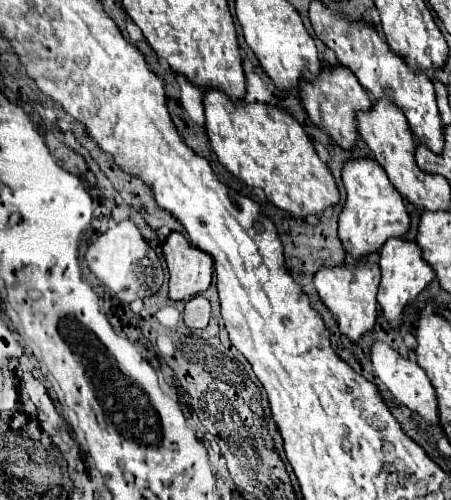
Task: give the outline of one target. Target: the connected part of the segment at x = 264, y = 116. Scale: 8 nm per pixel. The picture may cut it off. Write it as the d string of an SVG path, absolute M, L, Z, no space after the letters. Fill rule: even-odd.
M208 88L204 92L204 114L206 134L218 162L248 186L262 188L274 206L294 218L306 218L308 214L318 214L340 200L328 164L320 160L304 128L284 108L232 100L228 94Z

